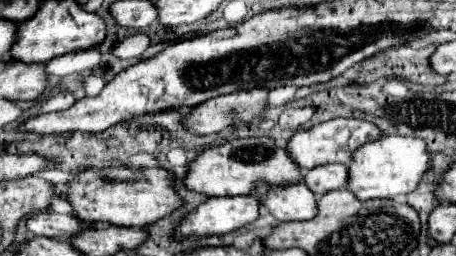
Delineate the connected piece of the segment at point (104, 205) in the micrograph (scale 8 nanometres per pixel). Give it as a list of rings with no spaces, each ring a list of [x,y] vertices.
[[[144,169],[144,181],[118,181],[118,179],[94,179],[90,171],[78,171],[74,181],[66,183],[64,199],[72,205],[74,215],[86,223],[110,223],[118,227],[142,229],[182,205],[180,197],[172,191],[172,173],[164,169]]]

